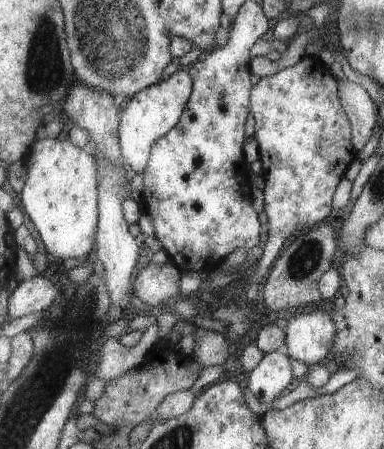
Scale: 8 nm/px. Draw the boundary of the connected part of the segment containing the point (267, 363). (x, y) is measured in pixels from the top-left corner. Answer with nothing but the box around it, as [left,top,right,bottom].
[247,350,296,404]

